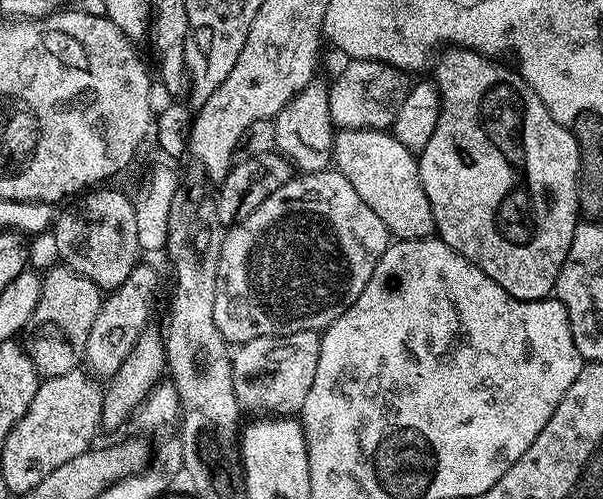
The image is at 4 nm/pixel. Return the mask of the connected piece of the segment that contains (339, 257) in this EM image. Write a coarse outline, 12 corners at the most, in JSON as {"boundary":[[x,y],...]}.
{"boundary":[[336,169],[218,243],[230,345],[321,332],[390,230]]}

